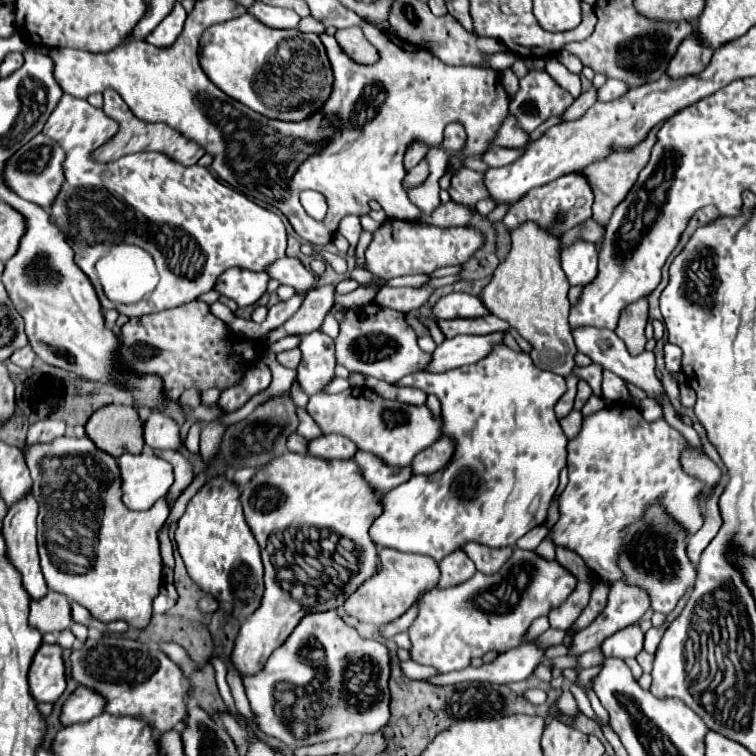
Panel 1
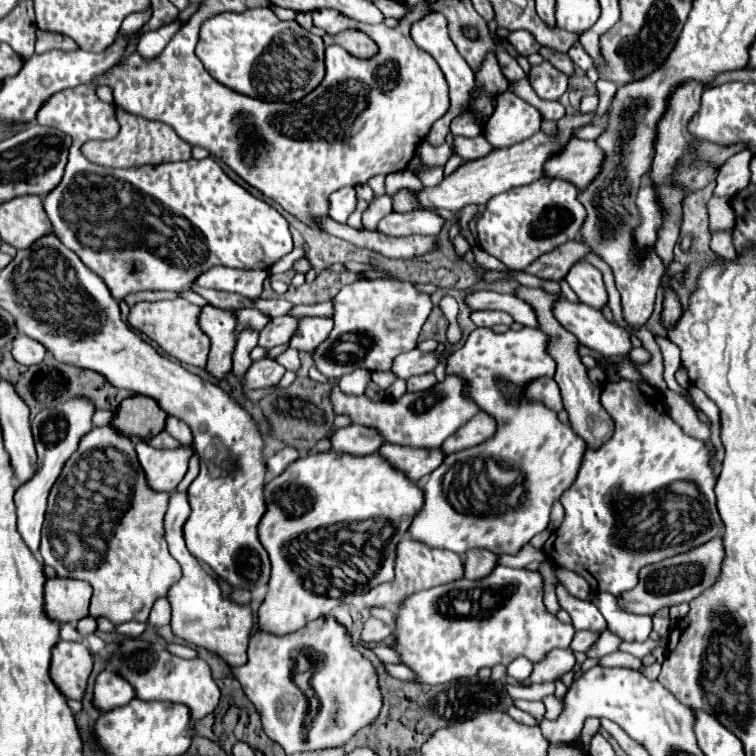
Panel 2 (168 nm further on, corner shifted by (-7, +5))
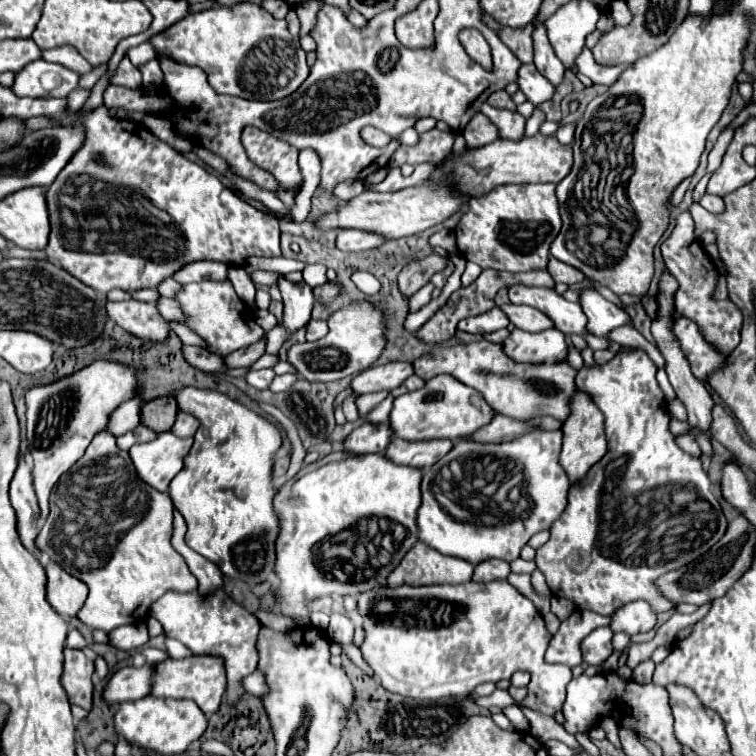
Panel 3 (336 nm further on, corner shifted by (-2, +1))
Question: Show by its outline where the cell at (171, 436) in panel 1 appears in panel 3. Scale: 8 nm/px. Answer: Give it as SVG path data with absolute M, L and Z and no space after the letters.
M179 413L171 431L177 437L193 437L197 429L199 429L199 421L191 413Z

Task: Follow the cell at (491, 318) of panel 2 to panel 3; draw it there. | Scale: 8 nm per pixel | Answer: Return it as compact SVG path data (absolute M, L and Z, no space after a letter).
M493 307L491 311L483 313L483 315L459 321L457 329L459 331L467 331L471 335L485 335L485 333L493 333L497 329L503 329L507 325L509 325L507 315L503 315L503 311L499 307Z

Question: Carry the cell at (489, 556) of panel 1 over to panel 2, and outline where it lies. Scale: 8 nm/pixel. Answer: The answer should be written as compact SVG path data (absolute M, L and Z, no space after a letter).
M526 543L516 555L498 555L498 565L506 567L526 567L532 561L542 561L544 553L540 549L534 549L530 543Z

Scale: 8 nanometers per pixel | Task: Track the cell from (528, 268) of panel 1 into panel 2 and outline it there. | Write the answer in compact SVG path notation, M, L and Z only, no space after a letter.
M520 285L514 295L518 299L526 299L526 303L536 311L538 329L544 331L544 335L548 335L548 355L552 355L552 359L558 365L554 381L558 383L558 387L562 391L564 407L570 415L570 427L586 441L588 447L600 447L612 435L612 419L608 417L608 413L600 405L600 389L588 379L588 371L580 361L580 355L578 355L578 345L580 343L578 343L578 339L568 329L560 327L558 319L552 315L552 307L560 299L560 295L548 293L542 287L524 287L524 285Z

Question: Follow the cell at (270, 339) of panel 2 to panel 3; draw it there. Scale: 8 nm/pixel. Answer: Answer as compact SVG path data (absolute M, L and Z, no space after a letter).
M265 337L259 343L253 343L251 347L243 347L239 351L233 351L231 355L227 355L223 359L227 369L235 369L235 367L251 367L261 355L265 353Z

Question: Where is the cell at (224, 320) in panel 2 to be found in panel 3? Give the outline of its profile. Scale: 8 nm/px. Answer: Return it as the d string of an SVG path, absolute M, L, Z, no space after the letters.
M159 297L157 299L157 311L163 315L163 319L167 321L181 321L181 313L179 313L179 307L175 305L173 299L169 297Z

